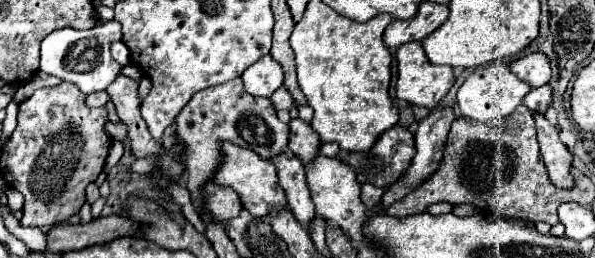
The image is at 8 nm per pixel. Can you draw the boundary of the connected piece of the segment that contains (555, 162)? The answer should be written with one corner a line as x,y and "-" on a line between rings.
534,113
534,121
536,121
536,129
538,129
540,153
542,153
546,169
548,169
550,181
556,187
572,189
574,187
574,177
570,173
570,169
572,169
572,153
562,145
560,137
558,137
560,129
556,125
552,125
540,113

